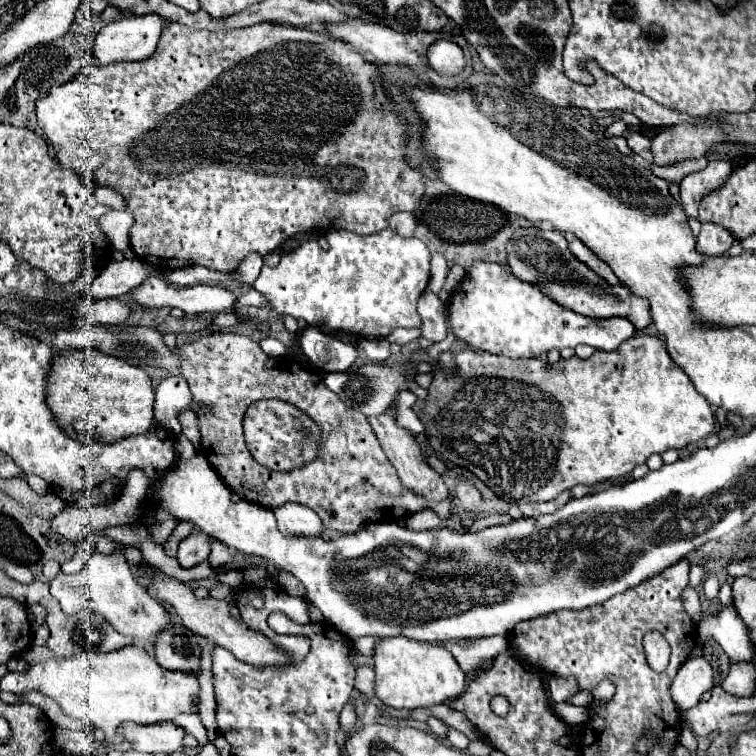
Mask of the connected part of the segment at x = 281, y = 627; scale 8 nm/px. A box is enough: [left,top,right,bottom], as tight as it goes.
[270,612,302,634]

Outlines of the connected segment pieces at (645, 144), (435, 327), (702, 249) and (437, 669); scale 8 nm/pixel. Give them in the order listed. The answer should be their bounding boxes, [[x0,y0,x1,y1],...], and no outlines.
[[626,132,652,164],[417,289,448,342],[696,222,734,256],[374,636,466,708]]

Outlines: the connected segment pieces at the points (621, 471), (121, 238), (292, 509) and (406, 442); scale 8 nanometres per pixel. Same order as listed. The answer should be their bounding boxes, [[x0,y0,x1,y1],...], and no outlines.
[[414,336,714,504],[98,210,132,250],[272,502,322,536],[368,402,448,502]]

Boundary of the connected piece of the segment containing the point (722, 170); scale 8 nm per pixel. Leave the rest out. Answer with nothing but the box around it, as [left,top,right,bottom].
[680,160,732,218]

